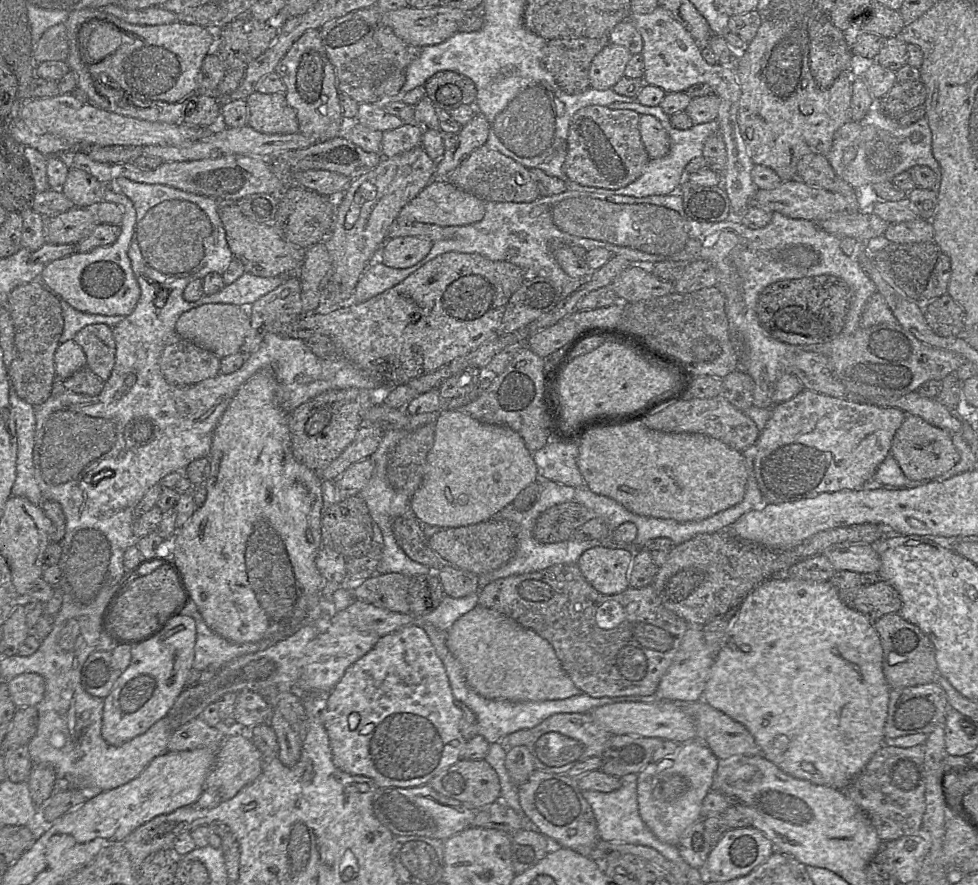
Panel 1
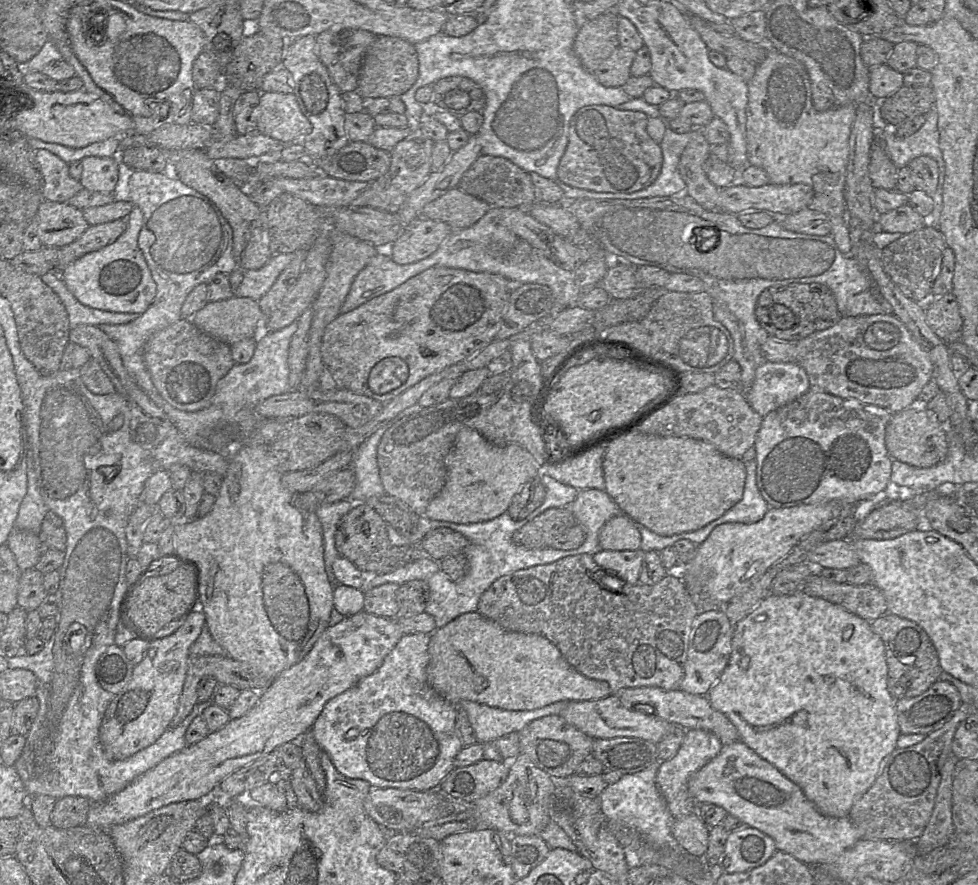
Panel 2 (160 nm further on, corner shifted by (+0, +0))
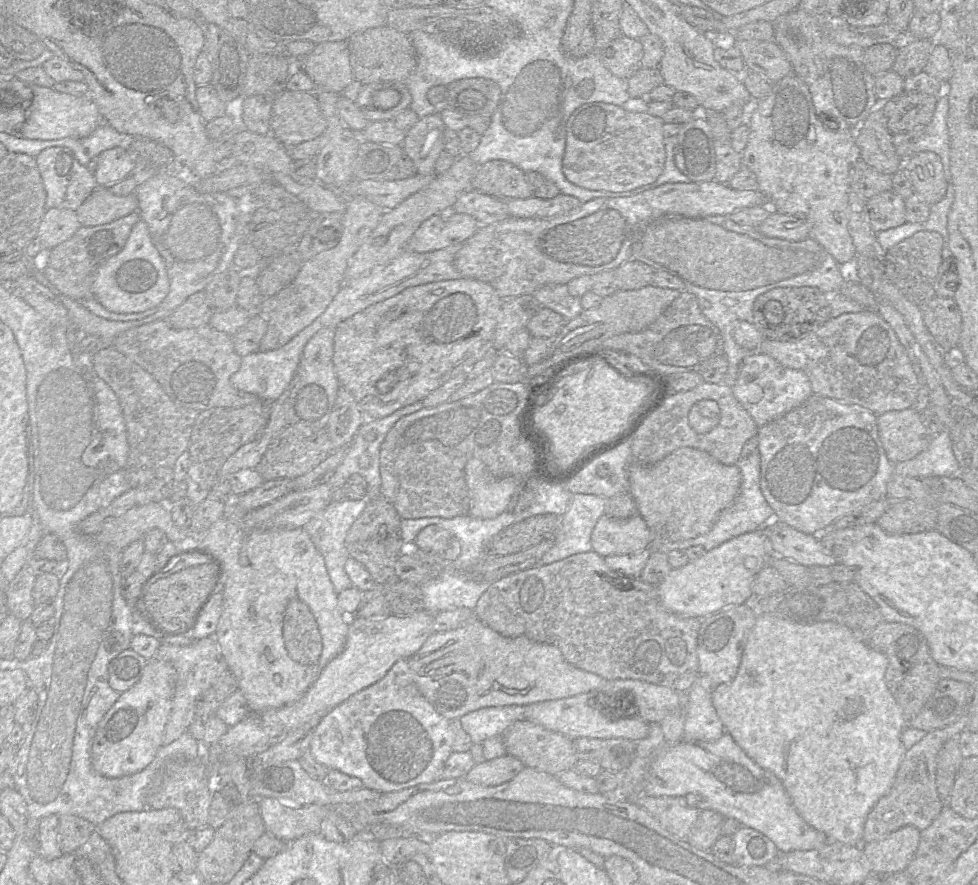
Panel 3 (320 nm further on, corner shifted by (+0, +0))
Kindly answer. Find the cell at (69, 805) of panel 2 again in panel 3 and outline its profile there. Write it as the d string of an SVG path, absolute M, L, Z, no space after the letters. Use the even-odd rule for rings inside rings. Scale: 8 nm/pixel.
M76 815L59 816L58 845L63 854L71 853L83 845L96 827Z

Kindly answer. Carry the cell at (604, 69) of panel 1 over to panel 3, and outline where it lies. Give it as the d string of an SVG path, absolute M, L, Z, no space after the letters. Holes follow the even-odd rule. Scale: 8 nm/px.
M620 35L597 52L602 64L619 78L629 79L641 68L643 47L639 40Z

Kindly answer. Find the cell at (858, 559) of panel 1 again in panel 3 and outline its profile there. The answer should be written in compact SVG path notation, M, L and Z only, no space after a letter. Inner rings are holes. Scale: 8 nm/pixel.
M773 520L766 526L772 553L805 567L833 566L835 558L823 545L820 535L810 535Z

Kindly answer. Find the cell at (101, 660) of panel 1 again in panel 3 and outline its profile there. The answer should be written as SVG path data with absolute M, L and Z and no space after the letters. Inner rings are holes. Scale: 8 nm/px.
M126 649L108 664L109 685L118 693L124 693L141 678L148 660L132 649Z

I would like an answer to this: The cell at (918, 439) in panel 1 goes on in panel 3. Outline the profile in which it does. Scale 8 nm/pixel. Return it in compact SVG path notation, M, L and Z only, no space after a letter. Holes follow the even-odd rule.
M913 408L877 415L878 437L886 457L893 464L914 458L926 450L932 435Z

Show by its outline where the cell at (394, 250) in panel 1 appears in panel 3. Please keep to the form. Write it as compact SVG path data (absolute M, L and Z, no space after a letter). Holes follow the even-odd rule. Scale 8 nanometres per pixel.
M445 212L425 220L414 232L406 250L414 253L439 251L453 245L461 245L480 228L472 216Z

